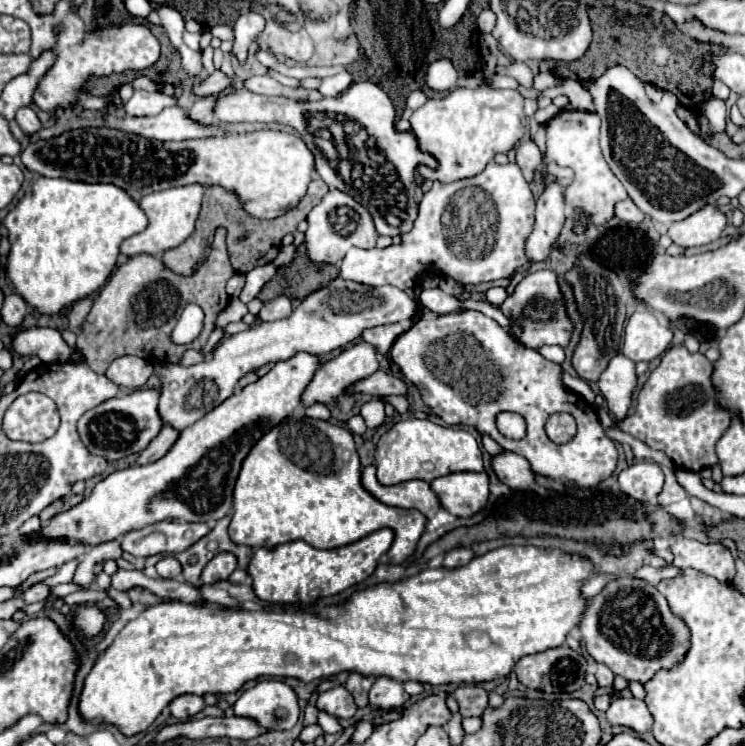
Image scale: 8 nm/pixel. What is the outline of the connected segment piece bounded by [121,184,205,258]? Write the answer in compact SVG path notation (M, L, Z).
M191 184L191 186L179 186L179 188L153 192L149 196L141 198L139 206L147 214L149 226L143 232L127 238L121 244L121 254L129 256L129 258L137 256L137 254L161 256L165 250L171 250L171 248L179 246L181 242L185 242L193 234L193 230L195 230L195 220L199 216L203 192L205 192L205 188L201 184Z

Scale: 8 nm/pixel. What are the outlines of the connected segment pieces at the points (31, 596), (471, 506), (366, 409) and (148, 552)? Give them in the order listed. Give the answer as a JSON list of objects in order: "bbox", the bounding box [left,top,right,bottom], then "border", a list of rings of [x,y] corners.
[{"bbox":[23,584,49,604],"border":[[[37,584],[37,586],[31,586],[29,590],[25,590],[25,592],[23,592],[23,600],[25,600],[25,604],[43,602],[47,596],[49,596],[49,588],[47,588],[45,584]]]},{"bbox":[431,472,489,518],"border":[[[455,472],[431,482],[441,506],[455,516],[469,518],[483,510],[489,500],[487,472]]]},{"bbox":[359,398,385,428],"border":[[[373,398],[373,400],[369,400],[369,402],[365,402],[365,404],[361,406],[359,414],[365,418],[365,424],[367,424],[369,428],[379,428],[379,426],[383,424],[383,420],[385,420],[383,402],[377,400],[377,398]]]},{"bbox":[121,522,209,558],"border":[[[157,522],[141,530],[131,530],[121,536],[123,552],[135,558],[147,558],[153,554],[175,554],[183,552],[201,540],[209,532],[207,524],[187,522]]]}]

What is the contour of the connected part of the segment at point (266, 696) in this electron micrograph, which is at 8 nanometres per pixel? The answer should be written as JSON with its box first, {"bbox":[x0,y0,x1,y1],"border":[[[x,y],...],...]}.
{"bbox":[233,680,299,730],"border":[[[261,680],[233,706],[235,716],[257,720],[269,730],[289,730],[299,720],[297,692],[281,680]]]}

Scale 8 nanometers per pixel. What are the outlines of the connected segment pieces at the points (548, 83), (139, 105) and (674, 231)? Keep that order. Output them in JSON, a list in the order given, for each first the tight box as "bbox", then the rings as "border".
[{"bbox":[535,72,559,90],"border":[[[539,72],[539,74],[535,76],[535,88],[537,88],[537,90],[551,88],[551,86],[555,86],[557,82],[559,82],[559,78],[555,78],[551,72]]]},{"bbox":[125,90,177,116],"border":[[[135,90],[131,100],[125,104],[125,112],[129,116],[155,116],[165,106],[177,104],[175,98],[163,94],[163,92],[147,92],[147,90]]]},{"bbox":[667,204,727,248],"border":[[[713,204],[713,206],[703,206],[701,210],[697,210],[697,214],[691,214],[681,222],[673,222],[667,234],[675,244],[685,248],[695,248],[719,240],[725,226],[727,226],[727,216]]]}]

